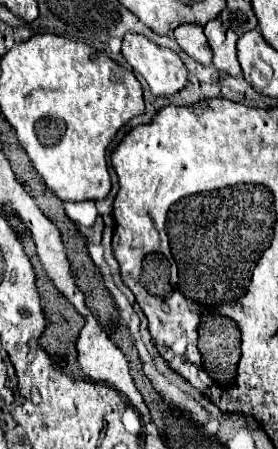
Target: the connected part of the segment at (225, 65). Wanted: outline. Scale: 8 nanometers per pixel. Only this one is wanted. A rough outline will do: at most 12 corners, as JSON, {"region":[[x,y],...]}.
{"region":[[211,20],[205,36],[213,50],[213,64],[229,76],[239,76],[239,36]]}

